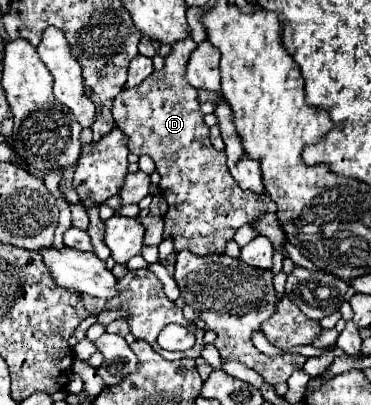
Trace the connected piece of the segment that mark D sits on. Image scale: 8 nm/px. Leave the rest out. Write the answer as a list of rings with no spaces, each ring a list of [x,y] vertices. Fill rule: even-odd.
[[[190,36],[174,44],[160,72],[154,72],[140,86],[126,88],[116,96],[112,114],[114,114],[116,126],[128,138],[128,150],[138,156],[148,154],[156,164],[156,172],[160,174],[160,190],[162,190],[164,200],[168,202],[168,212],[164,216],[164,222],[166,222],[164,238],[174,240],[176,254],[182,250],[190,250],[194,254],[206,256],[206,254],[224,254],[226,244],[234,238],[240,226],[258,222],[262,214],[276,212],[278,206],[270,200],[268,194],[258,196],[254,192],[242,192],[242,188],[234,184],[234,178],[230,176],[226,168],[226,152],[218,152],[210,144],[210,128],[206,126],[204,114],[200,112],[198,90],[190,86],[188,80],[184,78],[188,58],[194,48],[196,48],[196,42]]]

